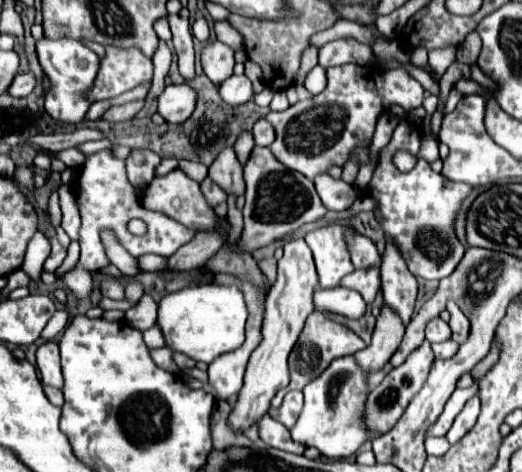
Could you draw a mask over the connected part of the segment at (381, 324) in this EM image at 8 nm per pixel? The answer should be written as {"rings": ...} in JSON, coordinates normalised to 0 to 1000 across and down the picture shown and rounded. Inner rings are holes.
{"rings":[[[745,646],[730,650],[730,663],[722,672],[722,689],[715,701],[715,722],[703,731],[695,744],[684,744],[684,769],[703,786],[722,786],[730,782],[745,756],[761,744],[768,718],[776,706],[776,689],[761,663]]]}

